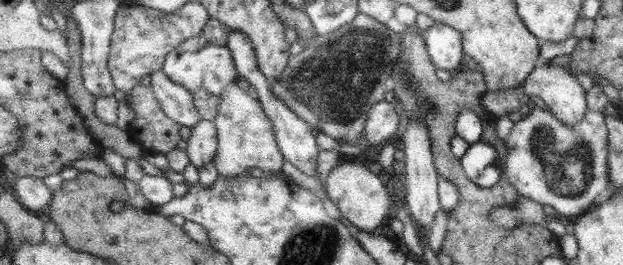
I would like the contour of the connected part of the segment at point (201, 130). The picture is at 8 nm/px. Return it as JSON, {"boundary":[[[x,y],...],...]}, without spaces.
{"boundary":[[[201,119],[191,129],[186,151],[197,168],[201,169],[214,160],[218,149],[218,130],[213,120]]]}

